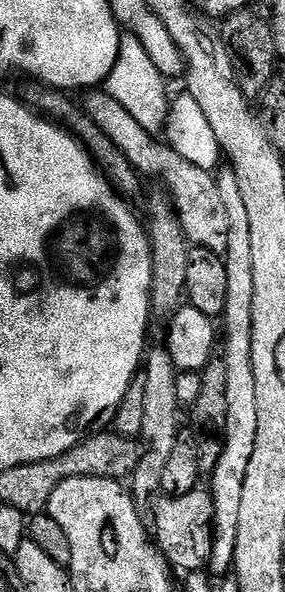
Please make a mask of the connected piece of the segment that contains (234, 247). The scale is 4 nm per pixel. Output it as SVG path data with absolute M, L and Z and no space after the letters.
M227 163L222 164L216 170L217 186L219 187L219 199L223 199L223 208L227 211L227 223L229 230L227 231L227 247L224 251L225 266L227 267L227 307L223 314L223 322L225 321L225 333L223 329L223 349L225 345L225 354L223 360L227 367L227 423L223 430L225 436L225 446L221 449L221 454L217 457L217 466L213 469L213 485L211 484L211 492L213 494L213 550L209 556L208 568L214 574L225 575L233 569L233 556L235 555L235 539L237 538L237 528L239 527L239 506L243 500L243 479L247 479L247 467L251 464L251 454L255 452L255 435L259 435L259 403L255 396L255 367L251 363L251 331L253 330L253 304L255 303L255 267L251 260L251 218L247 215L247 206L243 199L243 191L239 189L239 179L235 177L235 171Z

